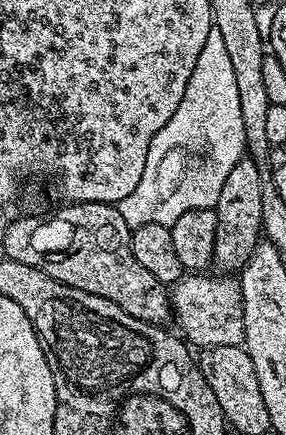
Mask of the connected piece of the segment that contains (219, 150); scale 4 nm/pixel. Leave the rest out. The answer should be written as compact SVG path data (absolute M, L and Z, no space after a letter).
M217 30L207 32L203 52L195 60L195 72L187 80L183 100L175 108L175 116L155 132L147 148L147 164L143 176L131 196L116 203L131 228L143 224L163 224L172 227L179 216L188 210L211 210L219 203L223 180L231 168L246 153L243 112L239 108L239 87L235 84L235 72L227 57L223 36Z

